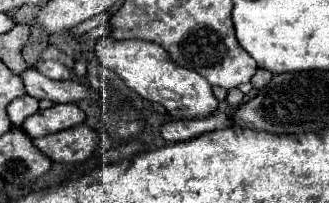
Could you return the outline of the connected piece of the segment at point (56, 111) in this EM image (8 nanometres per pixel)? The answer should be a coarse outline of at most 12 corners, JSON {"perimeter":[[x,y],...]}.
{"perimeter":[[54,104],[26,118],[30,138],[54,134],[84,122],[76,104]]}

